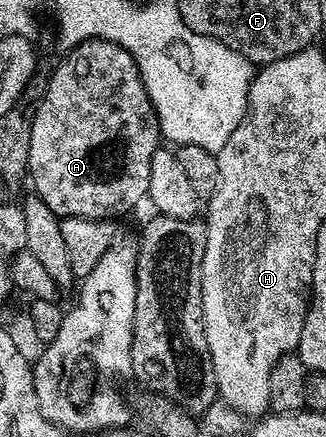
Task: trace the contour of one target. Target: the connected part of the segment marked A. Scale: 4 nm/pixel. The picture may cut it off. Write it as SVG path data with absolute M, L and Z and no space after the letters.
M86 40L83 44L78 44L75 48L69 49L65 55L66 60L59 62L58 69L54 73L49 73L46 92L37 101L39 102L38 109L33 109L31 137L28 139L28 156L24 164L27 169L30 168L30 180L34 183L33 191L42 199L44 206L48 206L48 210L52 210L59 218L75 216L89 220L113 221L114 216L122 216L125 212L132 211L141 200L147 199L150 159L160 146L158 116L154 113L154 107L150 104L148 90L144 86L140 70L136 66L132 54L128 54L128 50L124 50L124 46L107 40Z

